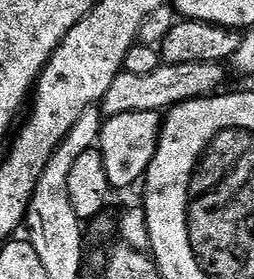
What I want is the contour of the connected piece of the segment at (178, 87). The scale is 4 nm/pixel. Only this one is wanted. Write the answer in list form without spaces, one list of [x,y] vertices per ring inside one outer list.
[[[207,61],[195,65],[162,65],[155,73],[146,73],[143,77],[135,73],[122,71],[111,89],[100,101],[102,116],[118,115],[119,113],[147,113],[148,111],[168,112],[179,103],[188,99],[208,99],[210,95],[218,94],[225,83],[225,63]]]

